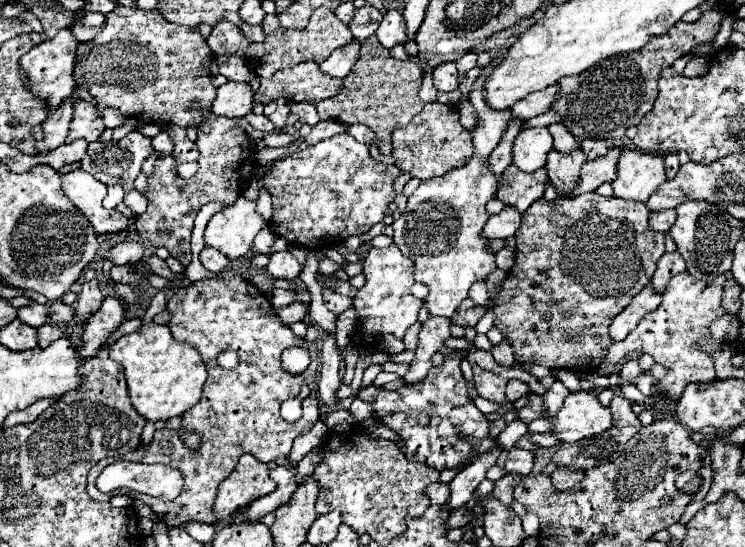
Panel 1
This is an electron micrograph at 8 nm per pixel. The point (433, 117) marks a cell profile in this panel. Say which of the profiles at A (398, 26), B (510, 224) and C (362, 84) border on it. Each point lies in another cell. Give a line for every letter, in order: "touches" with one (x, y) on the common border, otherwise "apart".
A: apart
B: apart
C: touches (402, 126)

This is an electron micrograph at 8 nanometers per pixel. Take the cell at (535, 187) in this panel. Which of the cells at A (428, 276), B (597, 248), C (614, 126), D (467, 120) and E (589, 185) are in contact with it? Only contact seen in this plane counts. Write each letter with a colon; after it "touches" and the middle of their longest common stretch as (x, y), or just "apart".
A: touches (496, 188)
B: touches (532, 203)
C: apart
D: apart
E: apart

